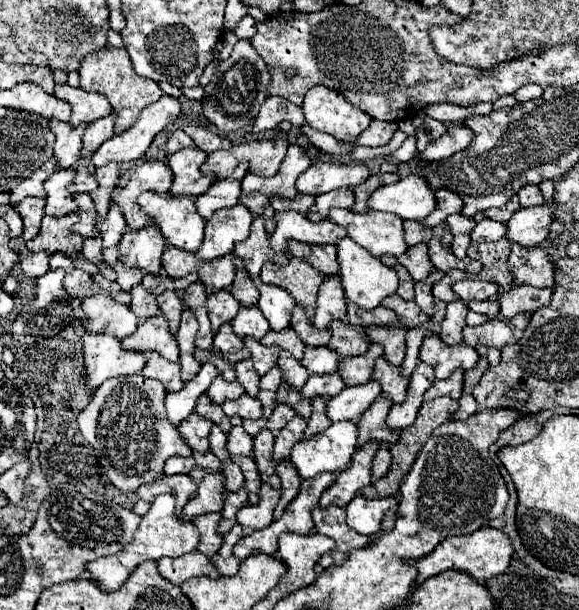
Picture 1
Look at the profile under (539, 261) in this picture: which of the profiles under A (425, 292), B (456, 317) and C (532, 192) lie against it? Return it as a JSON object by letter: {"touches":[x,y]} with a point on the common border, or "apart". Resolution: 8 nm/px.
{"A":"apart","B":"apart","C":"apart"}

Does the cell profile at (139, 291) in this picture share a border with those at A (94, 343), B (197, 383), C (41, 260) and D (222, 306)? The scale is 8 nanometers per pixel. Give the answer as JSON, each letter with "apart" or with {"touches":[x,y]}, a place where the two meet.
{"A":"apart","B":"apart","C":"apart","D":"apart"}

